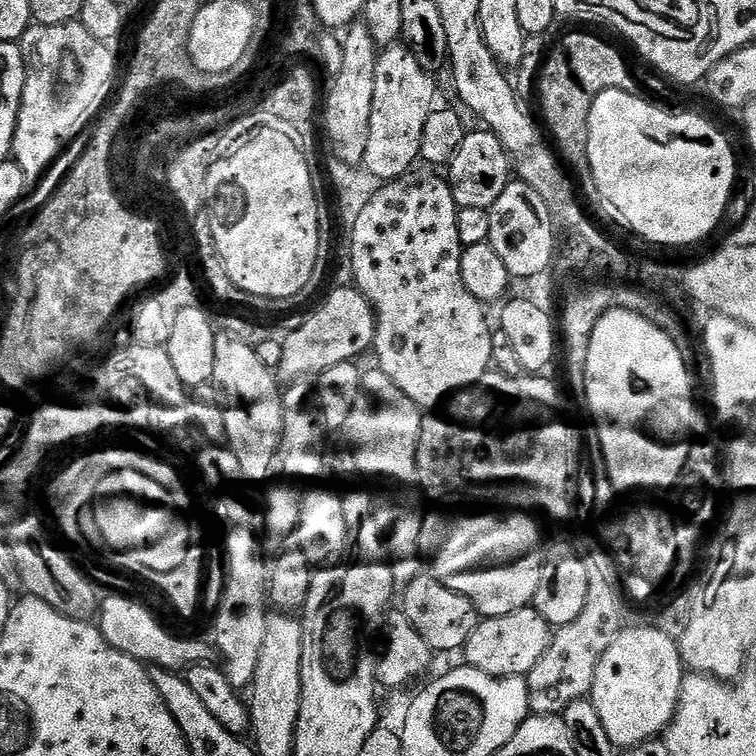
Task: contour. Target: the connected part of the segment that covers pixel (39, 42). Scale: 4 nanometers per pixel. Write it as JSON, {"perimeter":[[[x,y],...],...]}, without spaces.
{"perimeter":[[[78,22],[58,26],[33,23],[18,43],[24,56],[24,89],[11,155],[16,164],[22,166],[22,174],[26,174],[28,185],[35,186],[40,175],[59,158],[60,151],[71,140],[78,139],[83,134],[84,127],[93,119],[92,124],[109,103],[114,92],[112,79],[116,76],[116,56],[108,49],[111,47],[105,41],[94,38],[94,34],[90,34],[90,30]]]}

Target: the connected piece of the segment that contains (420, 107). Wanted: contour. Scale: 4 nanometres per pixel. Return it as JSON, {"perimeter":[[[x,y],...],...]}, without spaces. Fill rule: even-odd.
{"perimeter":[[[403,43],[391,44],[379,53],[378,66],[374,70],[374,106],[370,106],[370,139],[366,142],[363,167],[380,181],[399,180],[417,167],[422,150],[422,130],[426,127],[426,118],[430,118],[437,103],[436,79],[433,73],[422,68],[412,49]]]}

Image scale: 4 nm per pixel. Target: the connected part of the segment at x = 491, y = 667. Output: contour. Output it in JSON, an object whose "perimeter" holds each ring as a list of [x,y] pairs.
{"perimeter":[[[529,606],[522,610],[514,610],[510,614],[489,616],[481,619],[480,624],[470,634],[470,638],[462,649],[467,667],[477,668],[491,676],[523,676],[527,677],[534,666],[546,654],[552,641],[552,625],[538,614],[536,609]]]}

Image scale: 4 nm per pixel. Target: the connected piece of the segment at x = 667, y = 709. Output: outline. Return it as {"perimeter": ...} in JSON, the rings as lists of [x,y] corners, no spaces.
{"perimeter":[[[625,627],[610,642],[610,650],[602,654],[602,662],[598,662],[598,670],[594,670],[594,686],[590,697],[594,710],[598,710],[598,718],[602,718],[602,727],[610,734],[610,742],[618,750],[633,748],[647,740],[657,739],[667,732],[676,707],[680,701],[682,682],[686,675],[684,661],[680,658],[680,646],[656,627]]]}

